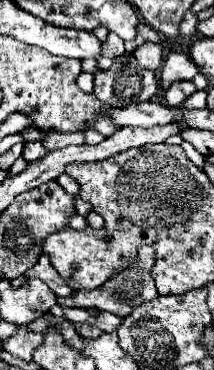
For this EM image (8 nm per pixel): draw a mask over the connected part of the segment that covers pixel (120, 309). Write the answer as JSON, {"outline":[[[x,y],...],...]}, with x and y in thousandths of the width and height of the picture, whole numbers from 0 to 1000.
{"outline":[[[654,665],[654,686],[636,692],[636,708],[598,719],[598,730],[570,730],[561,741],[542,741],[542,751],[514,751],[505,762],[486,762],[467,784],[364,784],[318,805],[262,805],[262,811],[280,827],[308,827],[308,832],[449,832],[467,843],[514,843],[514,849],[579,859],[598,854],[607,838],[654,827],[664,816],[692,816],[738,800],[720,762],[710,762],[720,714],[729,714],[729,681],[710,676],[710,665]]]}

